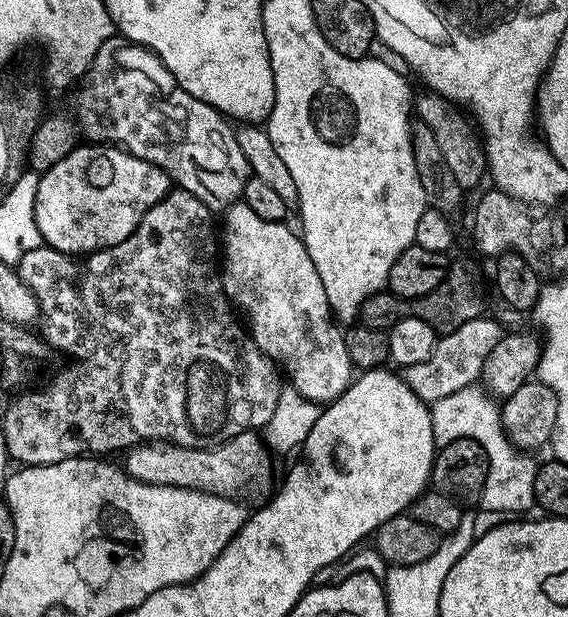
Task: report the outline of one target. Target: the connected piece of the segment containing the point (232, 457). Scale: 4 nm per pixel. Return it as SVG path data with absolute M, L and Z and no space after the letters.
M244 430L238 436L234 436L229 442L217 442L214 446L203 446L202 448L186 448L185 446L176 446L173 442L149 442L147 444L137 444L123 455L122 469L124 473L128 474L134 480L145 482L151 486L177 486L178 488L186 488L187 490L201 490L207 494L217 494L223 498L236 498L237 496L244 496L240 494L260 494L272 482L272 458L269 447L266 445L263 437L259 438L259 433L256 430Z

